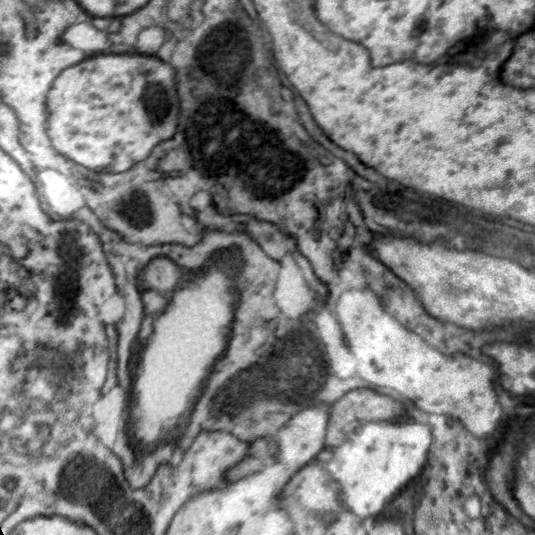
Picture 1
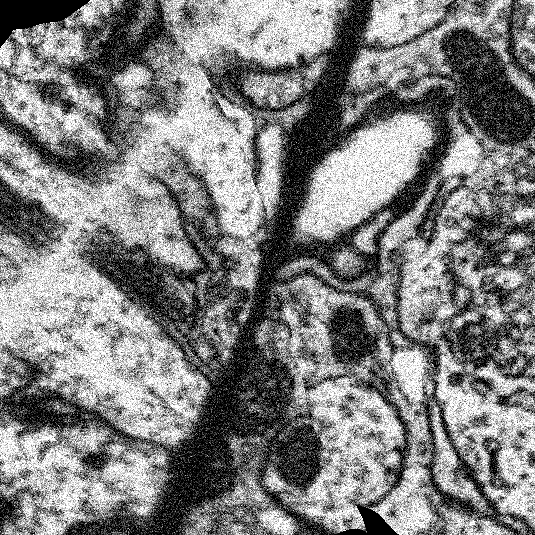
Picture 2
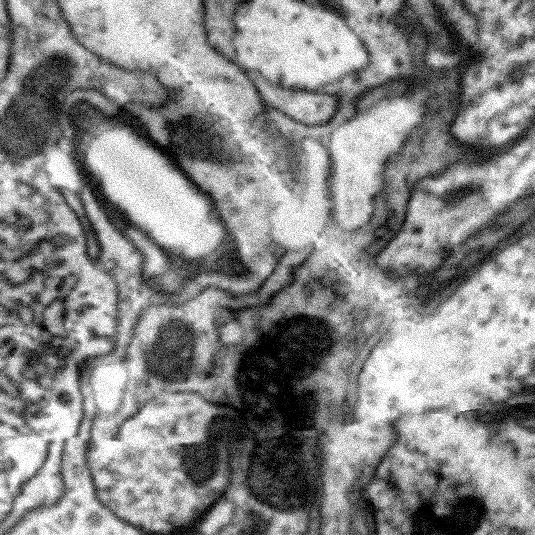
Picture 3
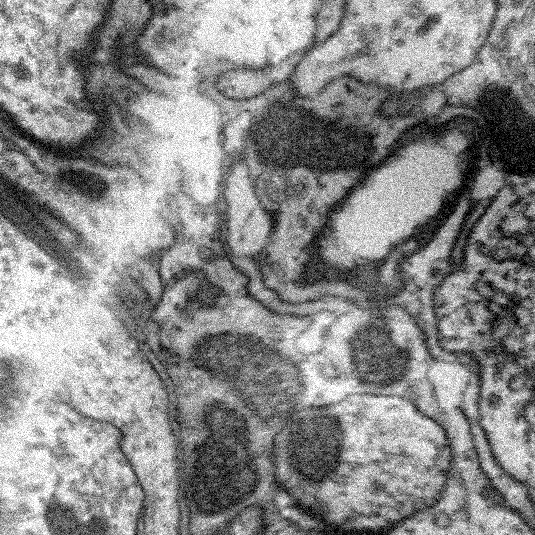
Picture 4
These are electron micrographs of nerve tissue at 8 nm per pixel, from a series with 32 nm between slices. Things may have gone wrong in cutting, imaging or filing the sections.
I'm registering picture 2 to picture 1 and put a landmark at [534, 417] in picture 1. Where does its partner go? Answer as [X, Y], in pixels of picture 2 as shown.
[81, 58]

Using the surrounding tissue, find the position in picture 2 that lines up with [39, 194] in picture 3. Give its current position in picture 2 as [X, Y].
[490, 178]

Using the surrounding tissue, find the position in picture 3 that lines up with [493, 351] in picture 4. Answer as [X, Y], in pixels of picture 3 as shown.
[60, 351]

